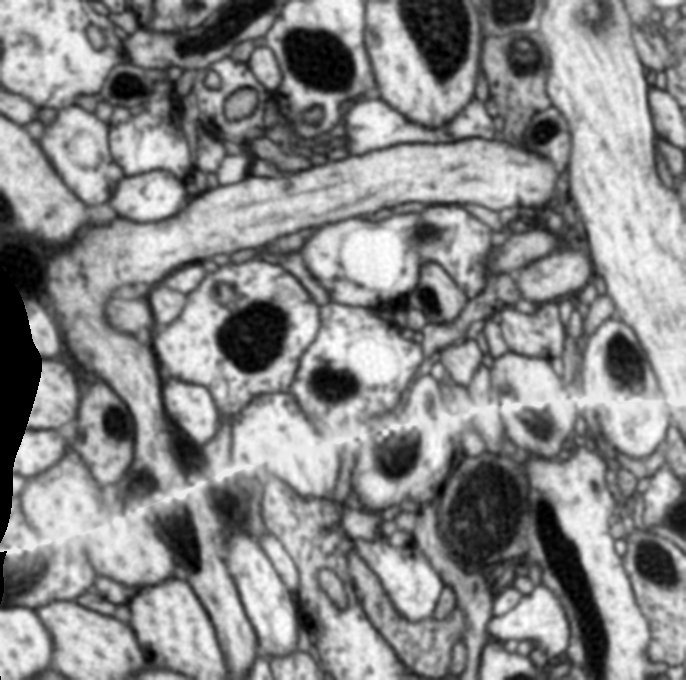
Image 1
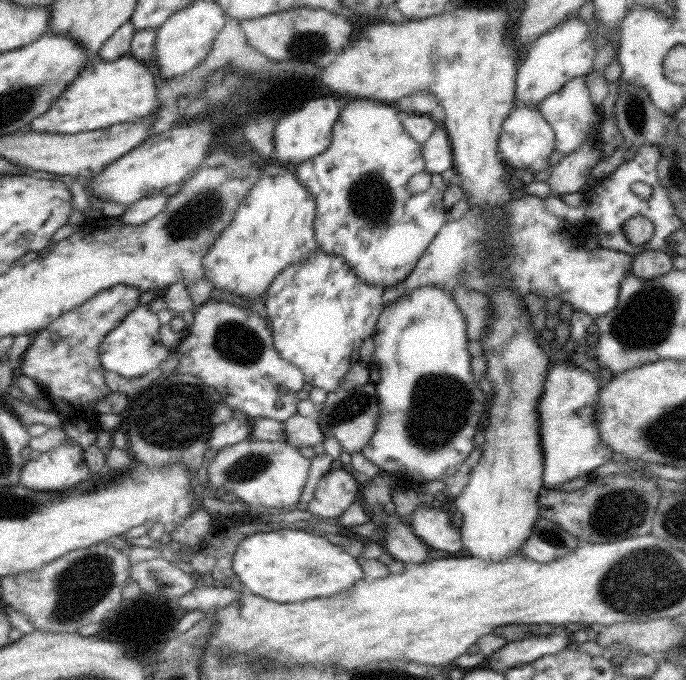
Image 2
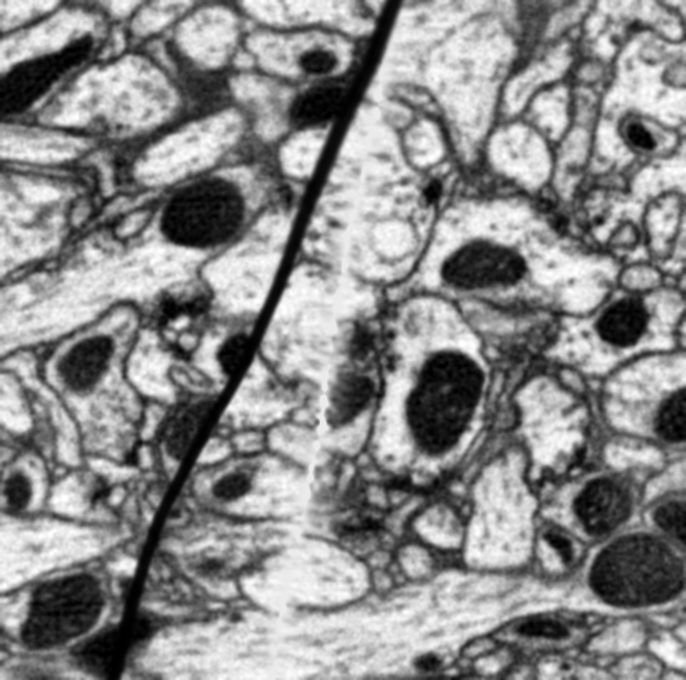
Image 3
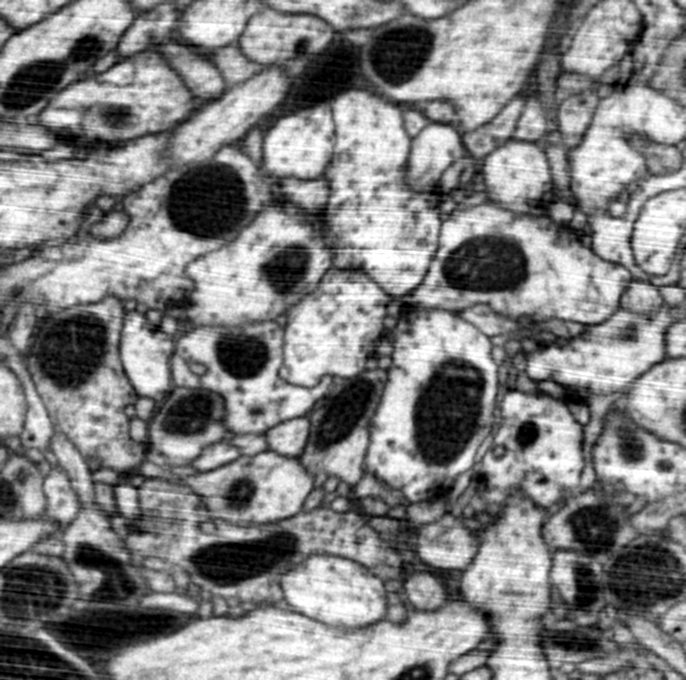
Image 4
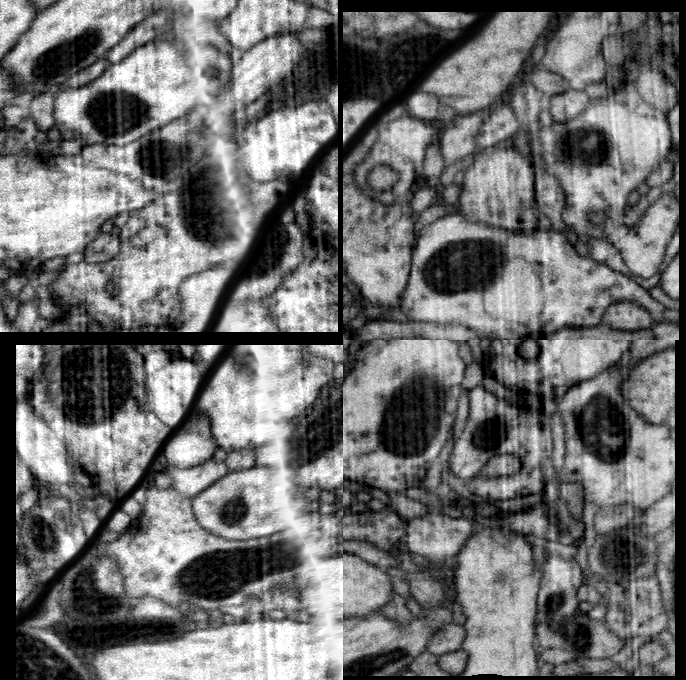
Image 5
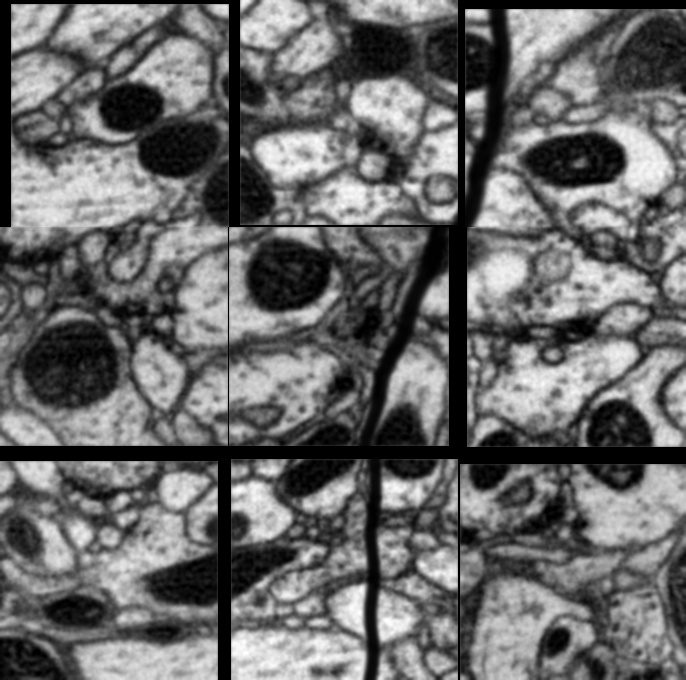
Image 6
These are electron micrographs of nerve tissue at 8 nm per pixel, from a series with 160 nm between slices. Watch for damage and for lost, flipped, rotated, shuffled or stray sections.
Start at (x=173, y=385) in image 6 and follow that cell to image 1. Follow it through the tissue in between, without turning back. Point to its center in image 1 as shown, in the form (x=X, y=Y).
(x=409, y=581)

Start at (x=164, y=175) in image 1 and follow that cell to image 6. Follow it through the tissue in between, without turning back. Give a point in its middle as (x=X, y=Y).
(x=498, y=210)

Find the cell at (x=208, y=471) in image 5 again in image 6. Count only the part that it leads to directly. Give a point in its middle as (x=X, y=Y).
(x=178, y=490)

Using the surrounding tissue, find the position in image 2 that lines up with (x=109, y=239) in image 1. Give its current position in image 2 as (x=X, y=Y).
(x=487, y=85)

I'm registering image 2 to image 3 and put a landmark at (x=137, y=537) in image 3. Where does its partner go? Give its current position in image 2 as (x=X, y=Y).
(x=122, y=519)

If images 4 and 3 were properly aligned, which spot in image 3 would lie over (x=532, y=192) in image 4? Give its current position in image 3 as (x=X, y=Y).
(x=529, y=187)

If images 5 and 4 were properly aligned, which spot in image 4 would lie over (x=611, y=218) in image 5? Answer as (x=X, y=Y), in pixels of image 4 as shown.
(x=618, y=217)

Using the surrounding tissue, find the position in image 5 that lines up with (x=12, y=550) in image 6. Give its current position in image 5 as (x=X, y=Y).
(x=41, y=563)

